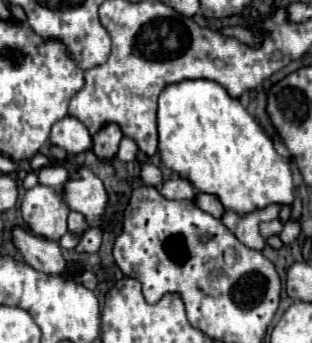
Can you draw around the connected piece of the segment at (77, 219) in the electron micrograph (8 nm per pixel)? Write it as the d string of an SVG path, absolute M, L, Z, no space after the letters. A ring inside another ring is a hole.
M75 211L70 212L67 224L68 230L77 235L82 235L89 228L85 217L81 213Z

